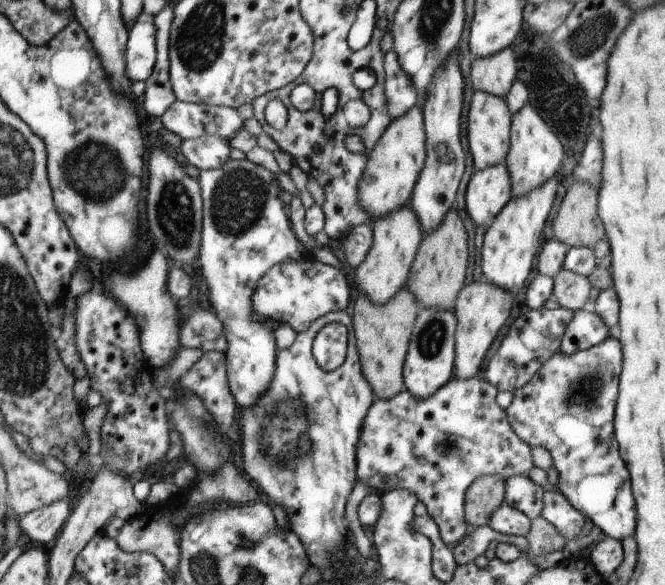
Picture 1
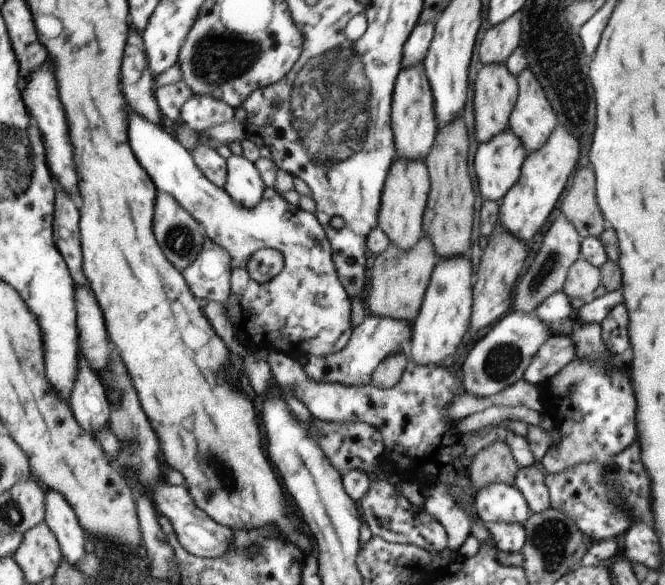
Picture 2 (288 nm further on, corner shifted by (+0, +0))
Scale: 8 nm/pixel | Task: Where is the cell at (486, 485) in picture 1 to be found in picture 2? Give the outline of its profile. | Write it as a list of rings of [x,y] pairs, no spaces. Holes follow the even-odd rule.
[[[495,442],[475,456],[469,466],[469,494],[475,496],[479,490],[491,484],[515,486],[519,466],[513,462],[509,448],[503,442]]]

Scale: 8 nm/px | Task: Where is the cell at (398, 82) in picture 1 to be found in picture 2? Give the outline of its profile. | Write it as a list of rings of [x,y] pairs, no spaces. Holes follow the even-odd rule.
[[[417,24],[407,36],[407,40],[403,42],[399,68],[407,70],[407,68],[423,64],[425,54],[431,46],[431,40],[433,40],[433,24]]]

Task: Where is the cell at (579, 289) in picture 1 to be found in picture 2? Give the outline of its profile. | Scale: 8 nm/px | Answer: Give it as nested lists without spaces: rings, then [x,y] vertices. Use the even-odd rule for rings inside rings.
[[[575,260],[575,264],[571,264],[567,278],[563,282],[561,292],[569,298],[569,300],[589,300],[593,290],[601,284],[599,280],[599,270],[593,268],[591,264],[587,264],[585,260]]]

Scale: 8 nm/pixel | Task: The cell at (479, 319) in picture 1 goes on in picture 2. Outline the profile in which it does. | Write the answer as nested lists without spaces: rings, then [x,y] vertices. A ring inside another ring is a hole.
[[[499,226],[495,228],[487,248],[479,256],[479,266],[475,272],[477,278],[473,278],[473,284],[471,284],[471,314],[469,314],[471,332],[481,330],[485,324],[503,320],[503,314],[513,308],[511,290],[515,282],[519,282],[521,268],[525,262],[525,250],[527,248],[519,244],[519,240],[515,240],[513,236],[507,236],[507,232],[503,232]]]

